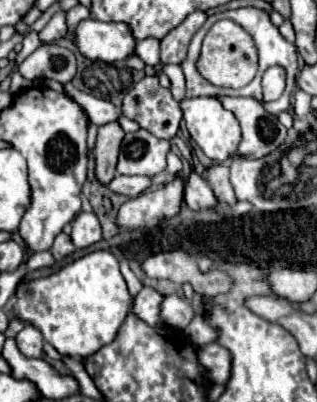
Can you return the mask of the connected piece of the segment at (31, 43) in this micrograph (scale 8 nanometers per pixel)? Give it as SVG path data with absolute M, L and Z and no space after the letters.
M30 32L30 34L26 34L26 38L24 38L24 42L22 42L22 50L18 52L18 56L16 56L16 64L20 64L28 54L32 54L38 46L40 46L42 42L38 40L38 34L36 32Z

